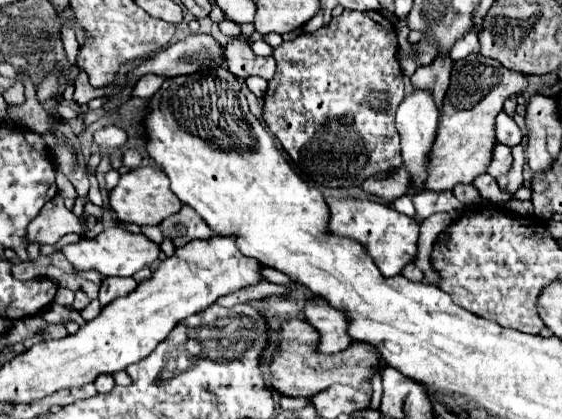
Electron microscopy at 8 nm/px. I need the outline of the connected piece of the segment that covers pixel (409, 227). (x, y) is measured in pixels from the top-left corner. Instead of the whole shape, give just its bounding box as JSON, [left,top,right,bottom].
[327,199,419,277]

